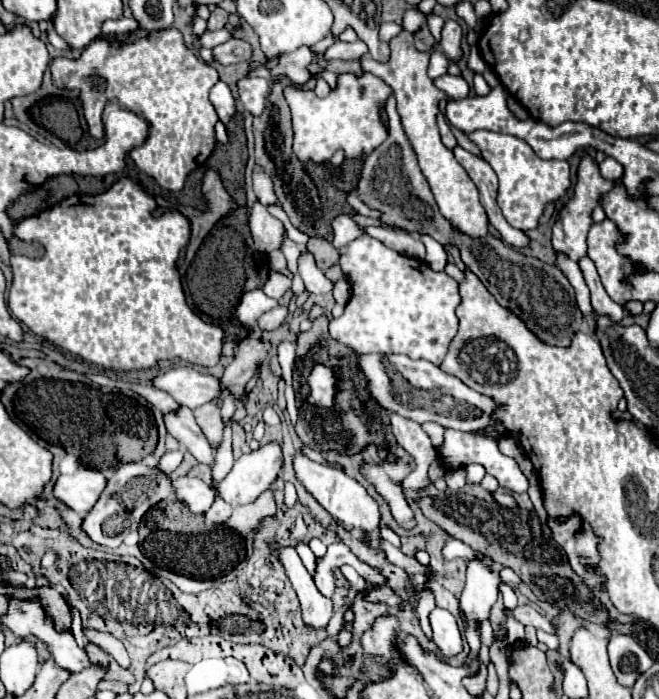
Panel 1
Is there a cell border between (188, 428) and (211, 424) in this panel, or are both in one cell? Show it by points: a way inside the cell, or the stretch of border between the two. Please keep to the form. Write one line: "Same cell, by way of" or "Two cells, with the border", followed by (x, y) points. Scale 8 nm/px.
Two cells, with the border (193, 410), (195, 420), (198, 422), (198, 425), (202, 428), (202, 431), (206, 434), (207, 440), (212, 444), (212, 447), (215, 450)

